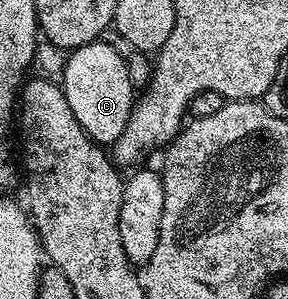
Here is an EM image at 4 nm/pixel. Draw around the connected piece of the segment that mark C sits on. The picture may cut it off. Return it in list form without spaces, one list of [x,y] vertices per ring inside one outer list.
[[[98,39],[70,49],[61,87],[88,138],[100,146],[113,146],[129,122],[137,99],[137,88],[130,82],[124,53],[119,53],[111,44],[103,43],[102,39]]]

